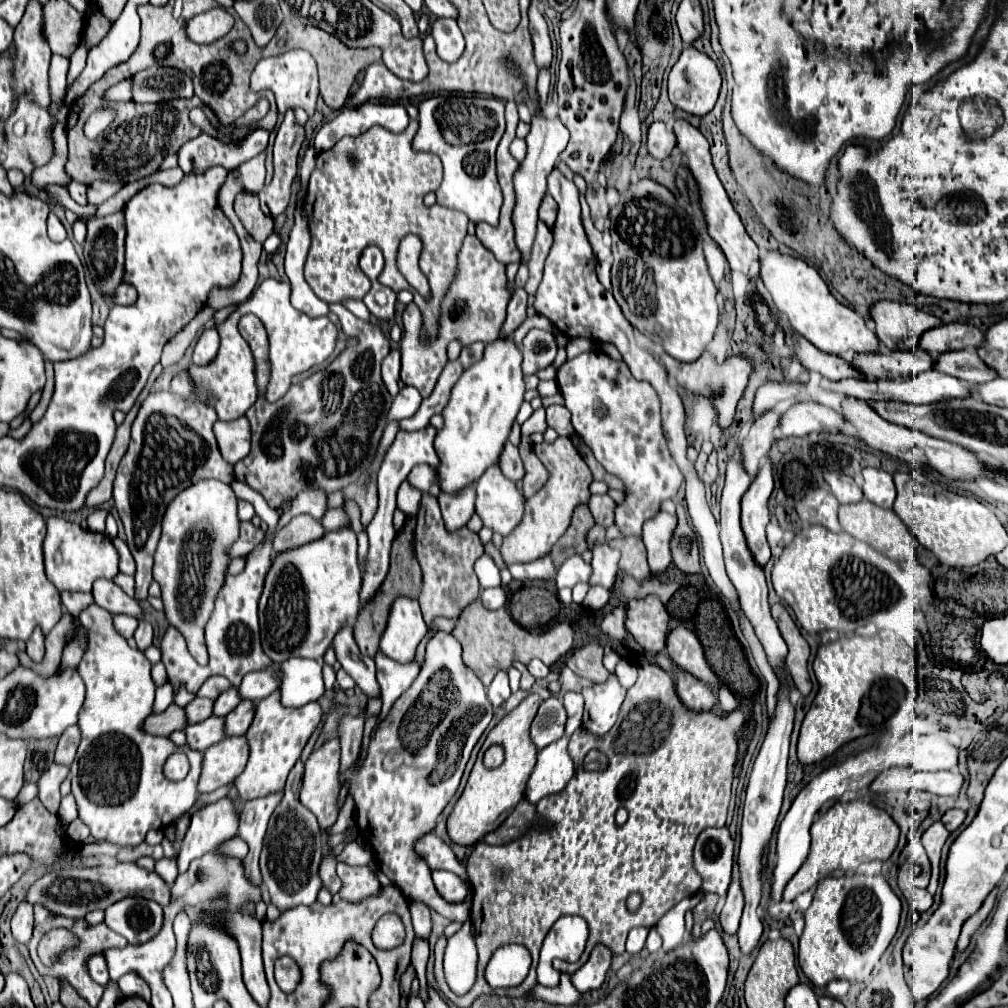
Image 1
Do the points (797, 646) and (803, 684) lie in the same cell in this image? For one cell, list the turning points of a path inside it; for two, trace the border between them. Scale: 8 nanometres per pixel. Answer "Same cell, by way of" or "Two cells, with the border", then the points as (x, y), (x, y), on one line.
Same cell, by way of (801, 665)

